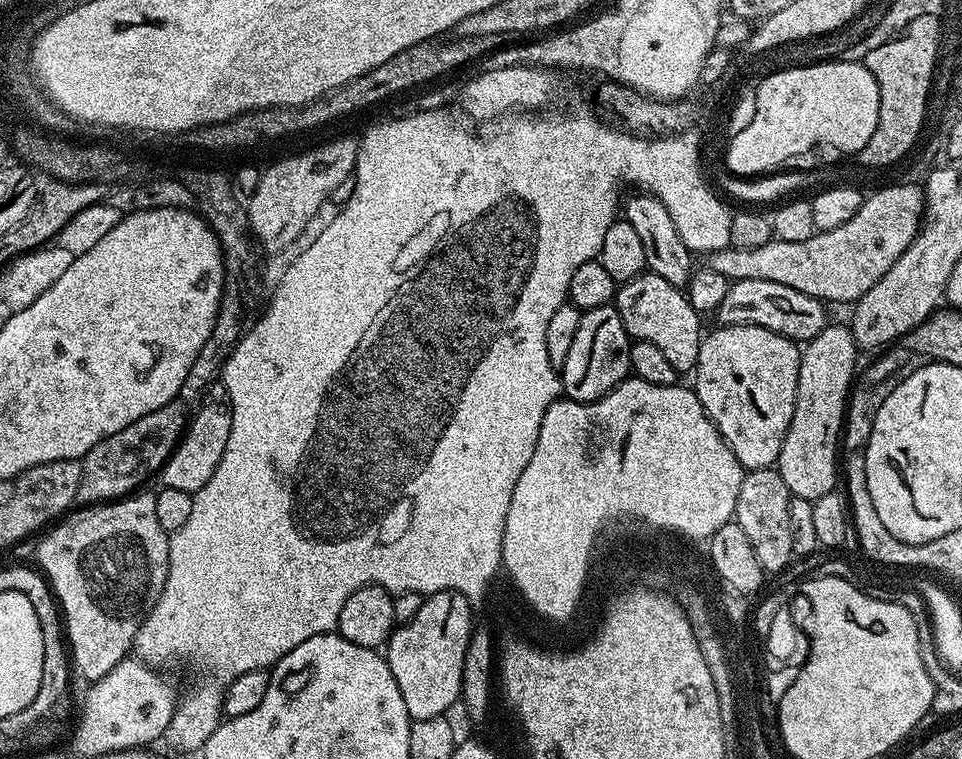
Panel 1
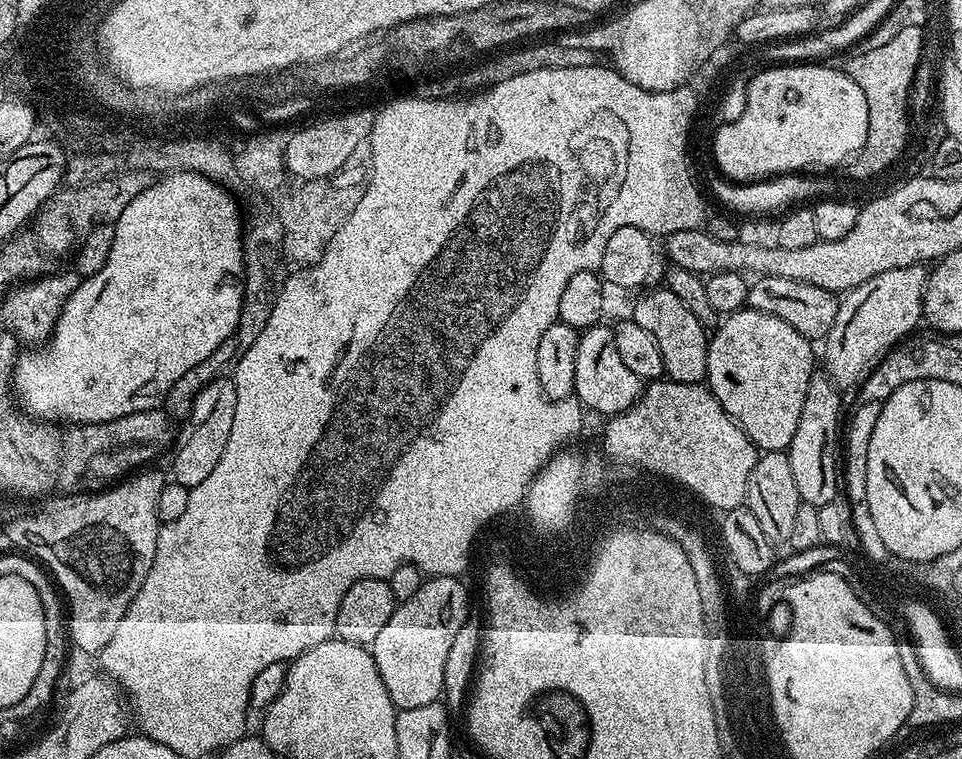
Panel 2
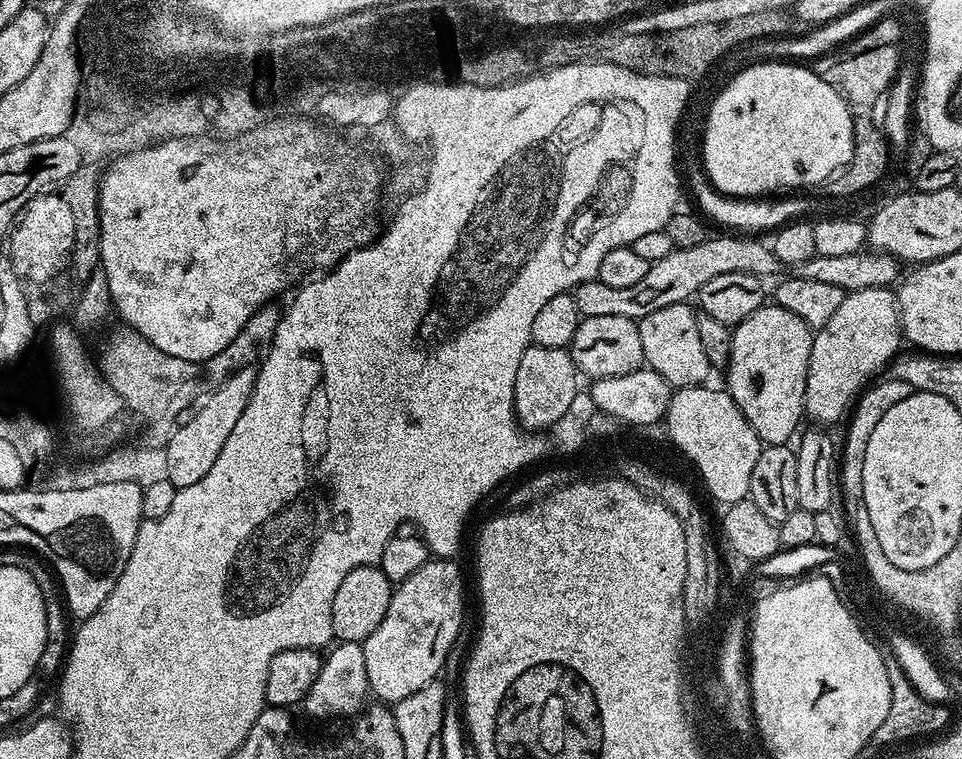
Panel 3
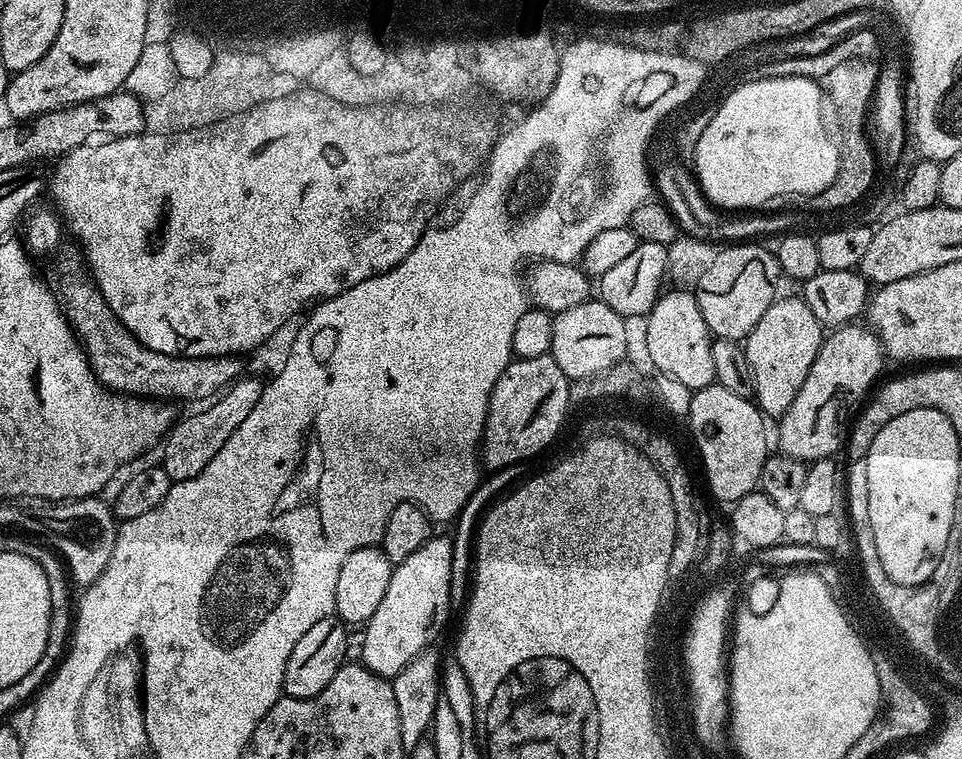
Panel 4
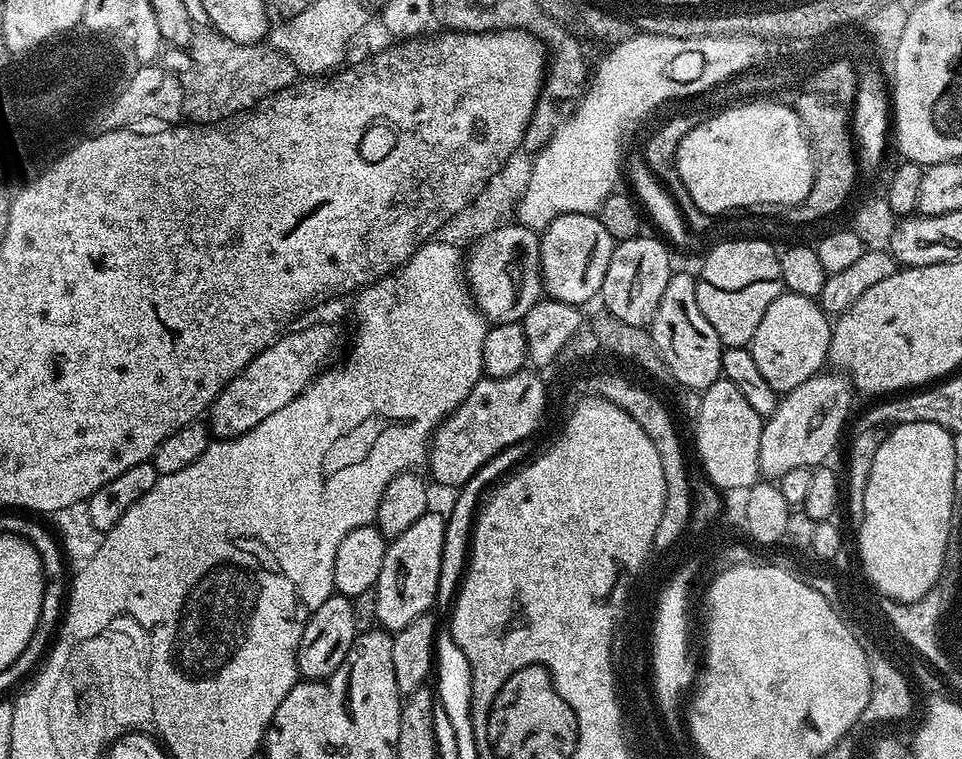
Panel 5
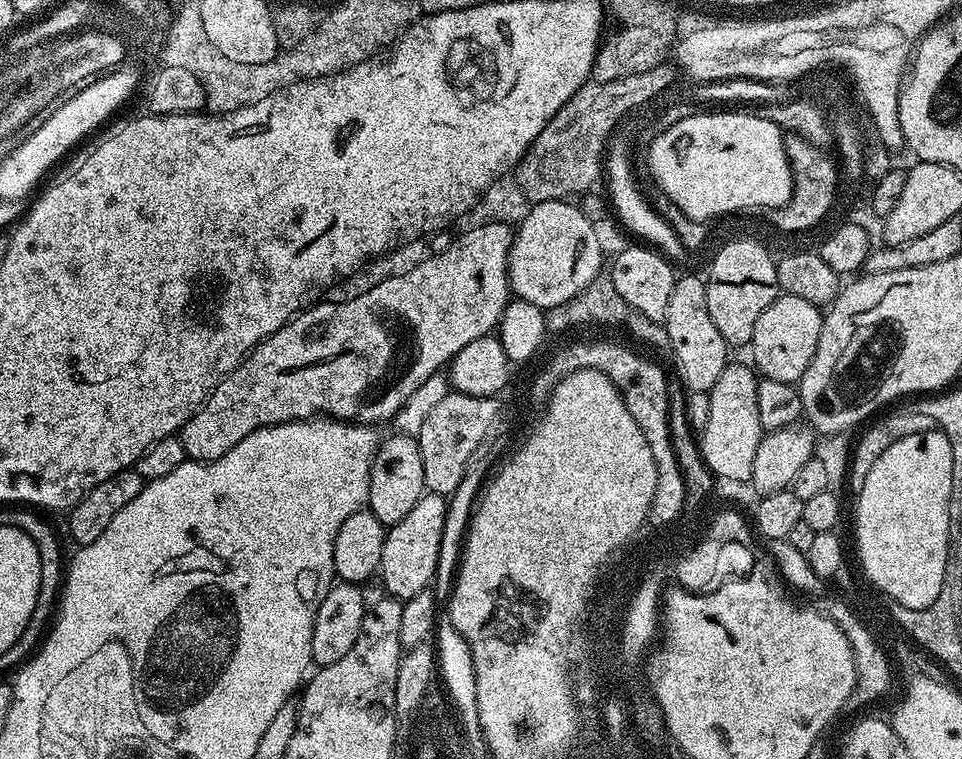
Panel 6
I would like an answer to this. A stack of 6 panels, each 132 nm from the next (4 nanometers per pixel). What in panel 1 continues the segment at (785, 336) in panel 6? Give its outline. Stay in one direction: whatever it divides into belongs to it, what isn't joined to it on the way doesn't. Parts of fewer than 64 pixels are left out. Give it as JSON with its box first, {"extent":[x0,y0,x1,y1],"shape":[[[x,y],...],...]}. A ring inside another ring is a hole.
{"extent":[694,324,800,470],"shape":[[[753,324],[716,326],[709,336],[707,333],[700,341],[698,362],[694,369],[696,397],[716,429],[723,434],[726,446],[734,450],[734,458],[738,458],[746,470],[771,468],[779,461],[784,435],[790,426],[790,418],[794,418],[800,354],[797,341]]]}

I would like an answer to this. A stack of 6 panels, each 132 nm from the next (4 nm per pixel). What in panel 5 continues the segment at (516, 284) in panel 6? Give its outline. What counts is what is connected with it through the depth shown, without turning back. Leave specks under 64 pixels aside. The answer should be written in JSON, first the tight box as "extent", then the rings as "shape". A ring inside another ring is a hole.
{"extent":[540,214,614,306],"shape":[[[562,214],[548,223],[540,236],[540,275],[544,278],[544,291],[551,299],[567,304],[584,306],[587,300],[600,295],[602,278],[606,278],[606,266],[614,241],[610,230],[602,226],[596,214]]]}

